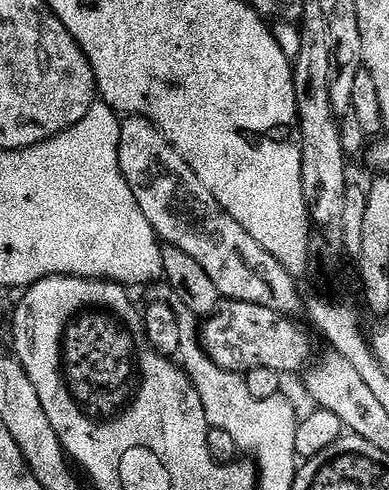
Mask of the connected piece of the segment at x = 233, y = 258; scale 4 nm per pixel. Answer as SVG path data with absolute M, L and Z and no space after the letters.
M135 115L125 116L121 120L118 157L124 178L130 183L130 189L138 199L138 207L142 207L146 219L150 219L156 236L171 248L186 251L186 255L198 259L202 271L206 271L206 275L214 279L221 298L270 307L285 315L301 312L301 290L296 289L297 278L286 267L282 267L282 263L278 263L278 259L274 259L274 255L270 255L270 251L266 251L266 247L262 247L262 243L258 243L254 235L247 233L242 223L238 223L220 206L206 183L202 183L202 179L194 175L186 159L178 155L178 151L161 135L160 128L153 121Z

